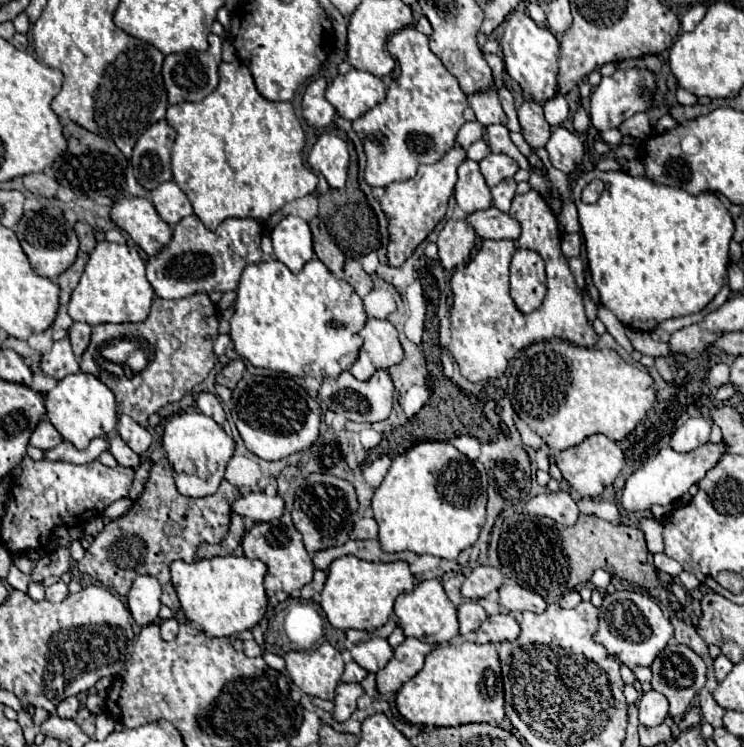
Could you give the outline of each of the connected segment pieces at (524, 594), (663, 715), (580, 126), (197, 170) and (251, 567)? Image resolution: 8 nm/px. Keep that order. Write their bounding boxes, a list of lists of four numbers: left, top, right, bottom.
[[499,581,547,613],[639,691,669,727],[573,109,589,133],[165,61,317,231],[171,555,267,637]]

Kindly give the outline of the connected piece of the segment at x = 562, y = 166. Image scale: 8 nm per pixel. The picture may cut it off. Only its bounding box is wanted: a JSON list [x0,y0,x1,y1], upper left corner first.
[547,127,585,175]

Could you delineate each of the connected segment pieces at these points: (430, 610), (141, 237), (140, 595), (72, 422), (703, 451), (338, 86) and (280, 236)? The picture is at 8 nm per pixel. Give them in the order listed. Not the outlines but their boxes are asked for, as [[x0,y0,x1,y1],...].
[[395,579,459,643],[111,197,171,257],[127,575,161,627],[45,371,117,449],[623,441,727,511],[325,69,387,121],[271,215,315,273]]

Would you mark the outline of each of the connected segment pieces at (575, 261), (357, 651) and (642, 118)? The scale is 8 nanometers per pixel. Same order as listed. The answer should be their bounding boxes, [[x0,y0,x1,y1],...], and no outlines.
[[567,257,585,287],[351,639,393,673],[619,113,651,139]]

